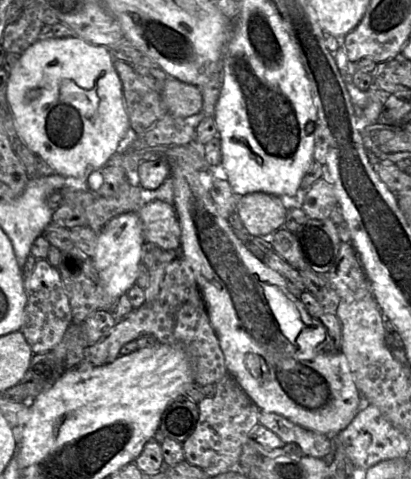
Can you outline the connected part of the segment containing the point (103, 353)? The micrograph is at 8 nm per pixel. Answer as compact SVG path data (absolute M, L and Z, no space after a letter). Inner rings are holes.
M175 258L167 265L157 298L117 320L107 334L87 347L83 361L75 368L111 363L120 356L120 349L125 343L136 341L143 335L153 335L159 343L182 349L192 362L194 383L198 386L216 384L227 373L218 337L209 320L194 273L185 258Z

